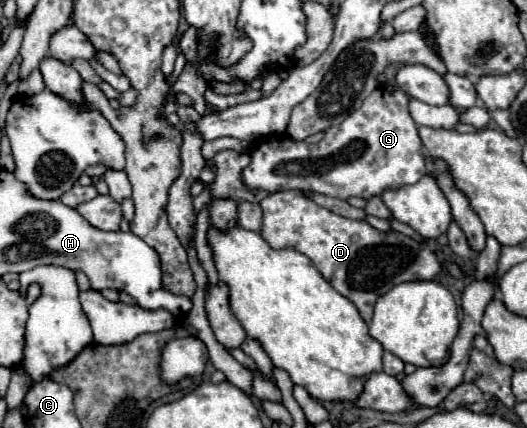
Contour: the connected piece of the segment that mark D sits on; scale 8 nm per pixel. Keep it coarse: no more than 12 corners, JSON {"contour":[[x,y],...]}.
{"contour":[[301,190],[261,200],[265,242],[305,254],[363,320],[395,284],[433,280],[427,242]]}

